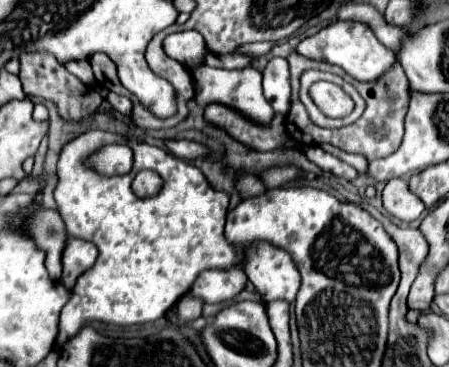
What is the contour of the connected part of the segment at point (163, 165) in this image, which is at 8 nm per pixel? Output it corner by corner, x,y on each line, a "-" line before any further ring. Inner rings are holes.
99,129
87,131
63,147
57,163
57,187
53,195
69,235
91,241
99,249
99,257
95,265
77,279
73,287
73,295
61,311
59,337
57,337
59,345
65,345
69,337
75,337
81,331
81,327
89,321
101,321
101,323
121,325
121,327
157,321
191,289
193,281
203,269
229,269
239,263
239,253
233,253
235,251
233,245
229,245
229,241
223,235
229,195
225,191
213,189
205,179
205,175
195,165
191,165
189,161
181,161
179,157
167,153
165,149
141,145
129,137
115,135
109,131
99,131
-
111,143
131,147
133,169
127,175
107,177
95,173
85,165
87,157
91,157
95,151
-
141,169
157,171
163,177
165,187
155,197
137,199
135,193
131,191
131,181

